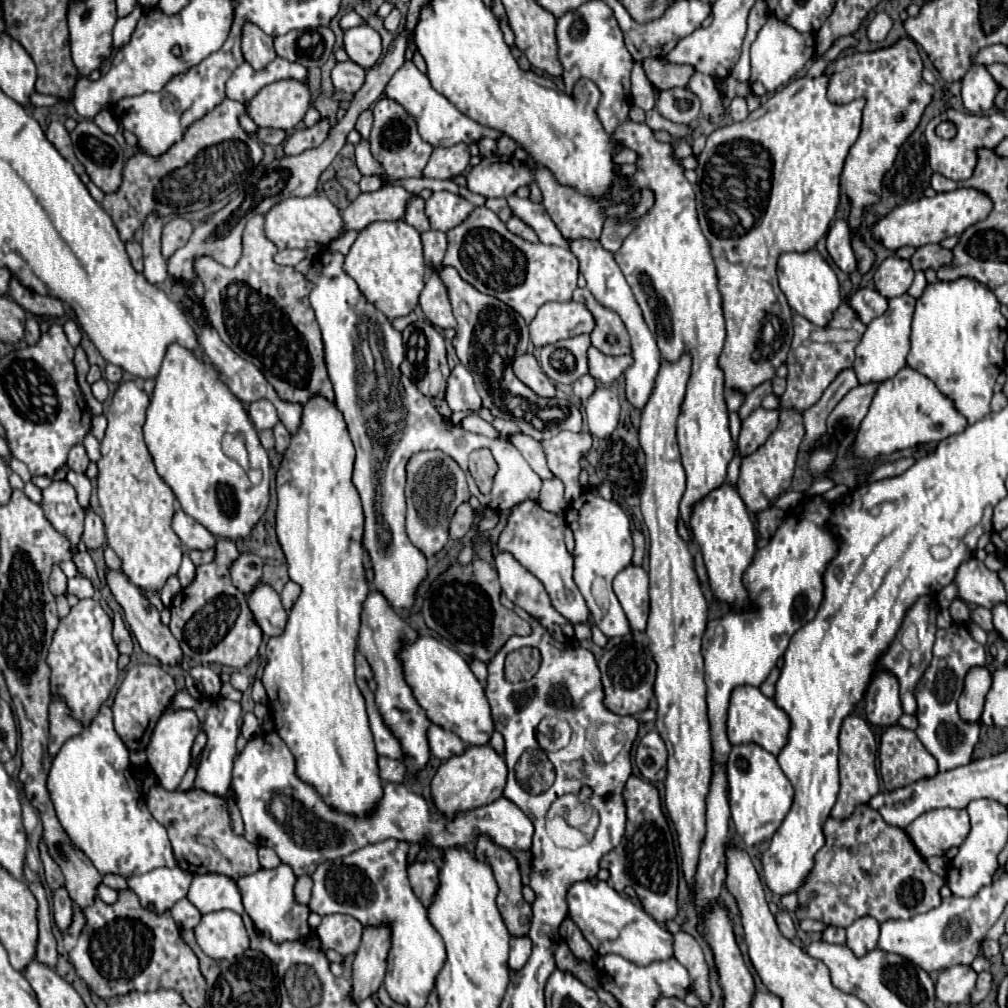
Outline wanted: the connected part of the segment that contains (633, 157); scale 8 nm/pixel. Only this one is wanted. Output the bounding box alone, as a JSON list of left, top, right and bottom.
[614,148,638,164]

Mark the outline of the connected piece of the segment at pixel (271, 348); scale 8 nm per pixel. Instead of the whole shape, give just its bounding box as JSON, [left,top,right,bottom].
[196,214,334,404]

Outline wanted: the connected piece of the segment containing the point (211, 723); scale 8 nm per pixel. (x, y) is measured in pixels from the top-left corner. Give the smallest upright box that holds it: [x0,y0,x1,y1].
[172,690,242,796]

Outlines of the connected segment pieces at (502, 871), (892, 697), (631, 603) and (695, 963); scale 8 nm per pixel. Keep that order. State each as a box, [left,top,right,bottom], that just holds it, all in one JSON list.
[[474,836,530,936],[864,670,902,728],[614,566,648,632],[674,932,710,1006]]

